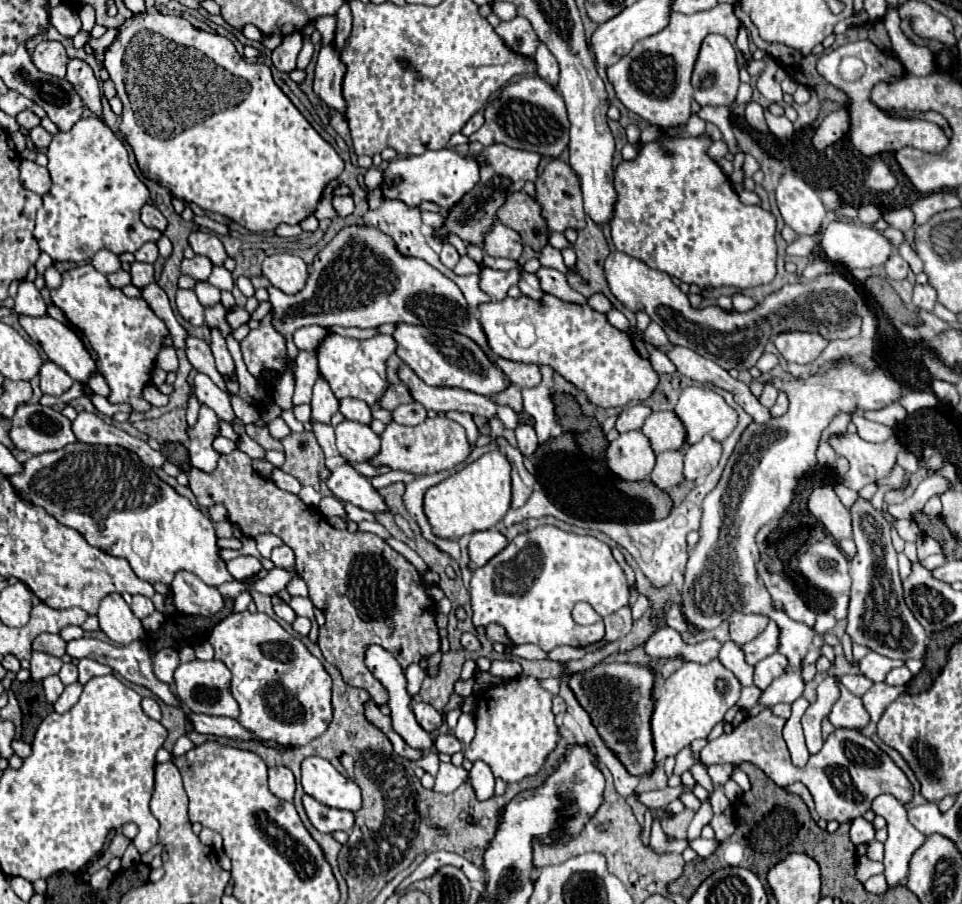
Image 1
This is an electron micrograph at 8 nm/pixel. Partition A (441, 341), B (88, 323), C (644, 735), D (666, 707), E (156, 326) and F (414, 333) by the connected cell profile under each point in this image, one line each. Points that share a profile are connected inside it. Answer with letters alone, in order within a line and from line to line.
A F
B E
C
D

